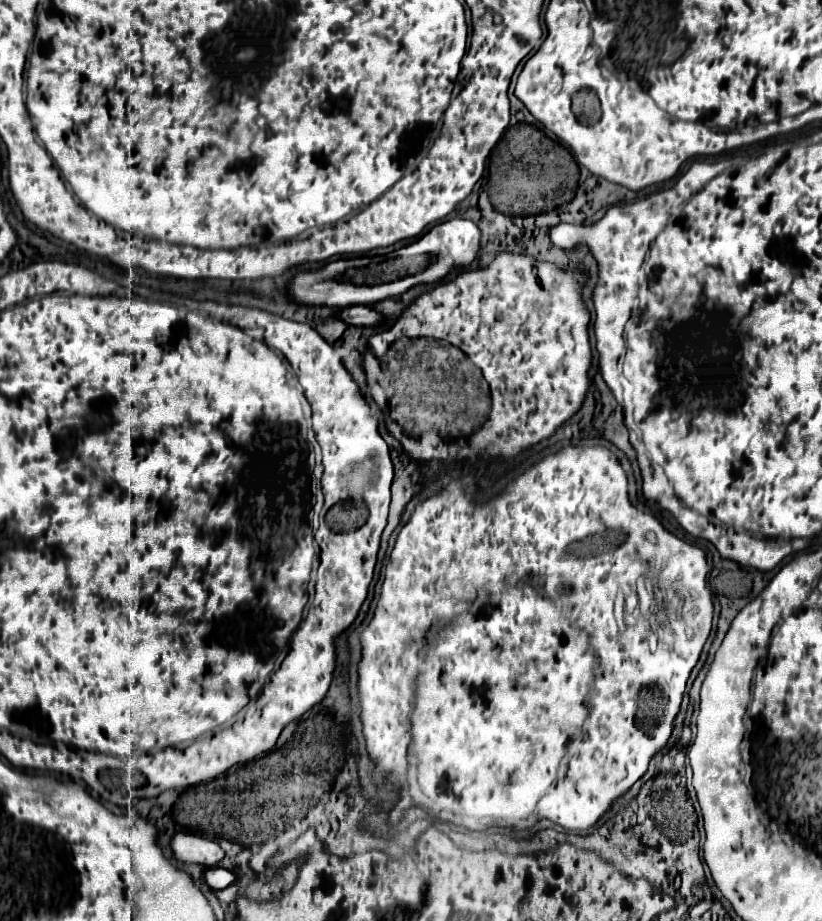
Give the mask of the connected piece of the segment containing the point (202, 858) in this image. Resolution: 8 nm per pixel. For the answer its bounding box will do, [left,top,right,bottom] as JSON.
[170,833,224,867]

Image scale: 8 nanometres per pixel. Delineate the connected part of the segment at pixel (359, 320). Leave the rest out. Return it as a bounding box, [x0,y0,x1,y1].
[338,305,382,325]

